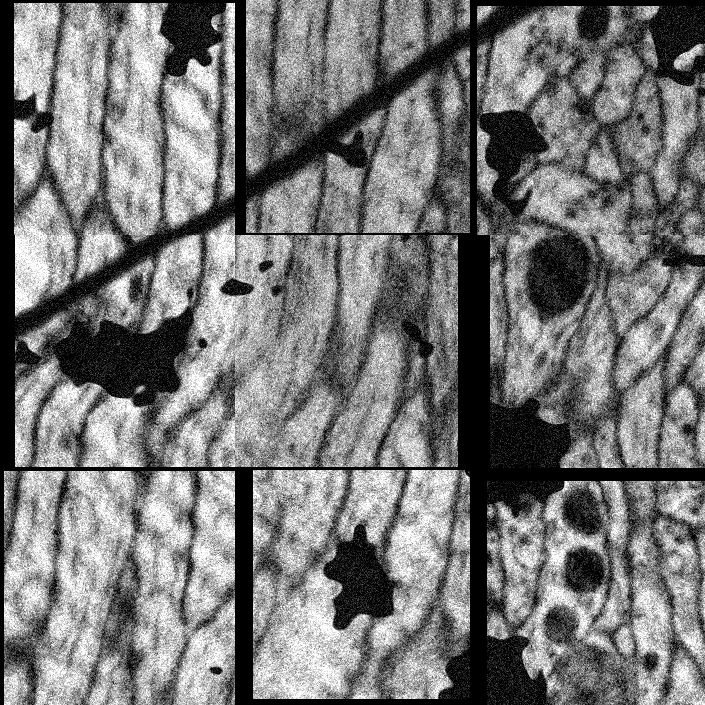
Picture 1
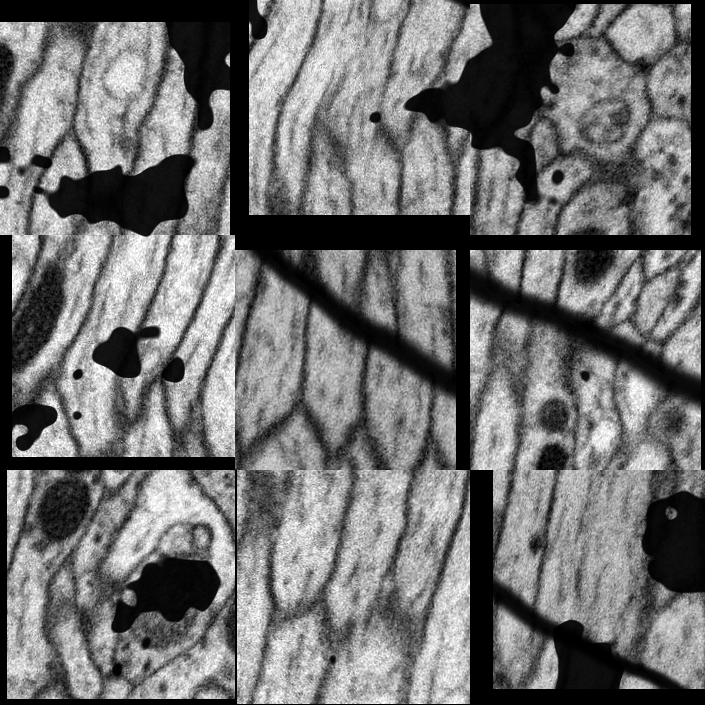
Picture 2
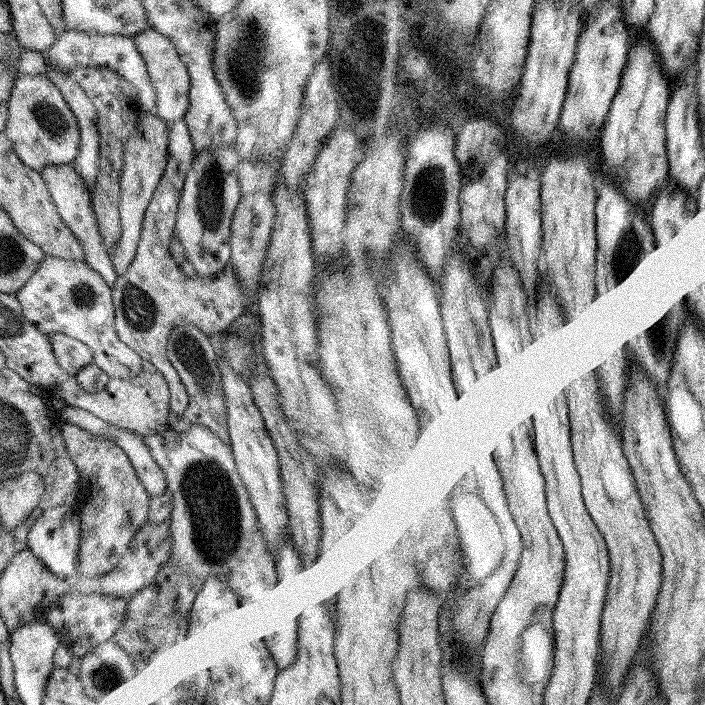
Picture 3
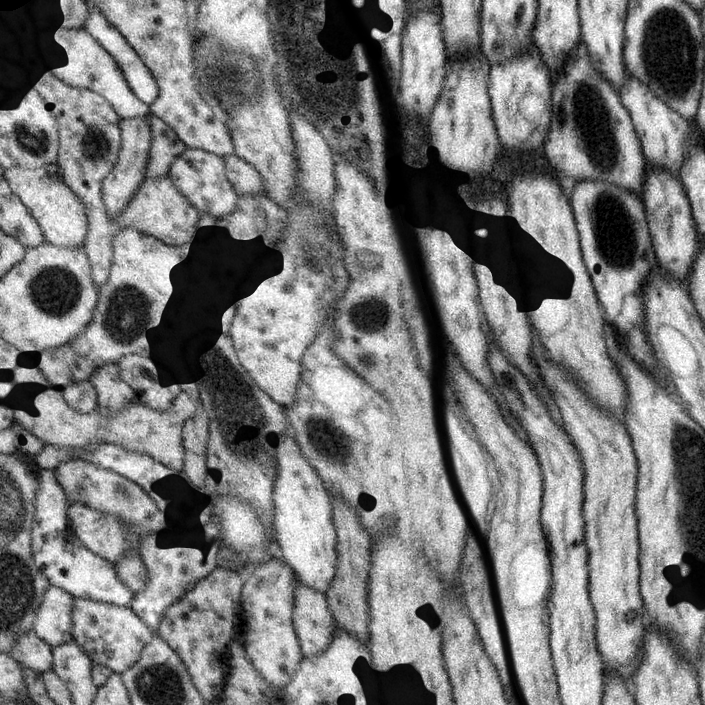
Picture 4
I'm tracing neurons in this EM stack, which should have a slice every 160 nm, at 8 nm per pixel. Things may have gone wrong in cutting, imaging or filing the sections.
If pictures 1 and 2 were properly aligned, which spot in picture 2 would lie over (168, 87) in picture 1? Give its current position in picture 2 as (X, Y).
(398, 281)

